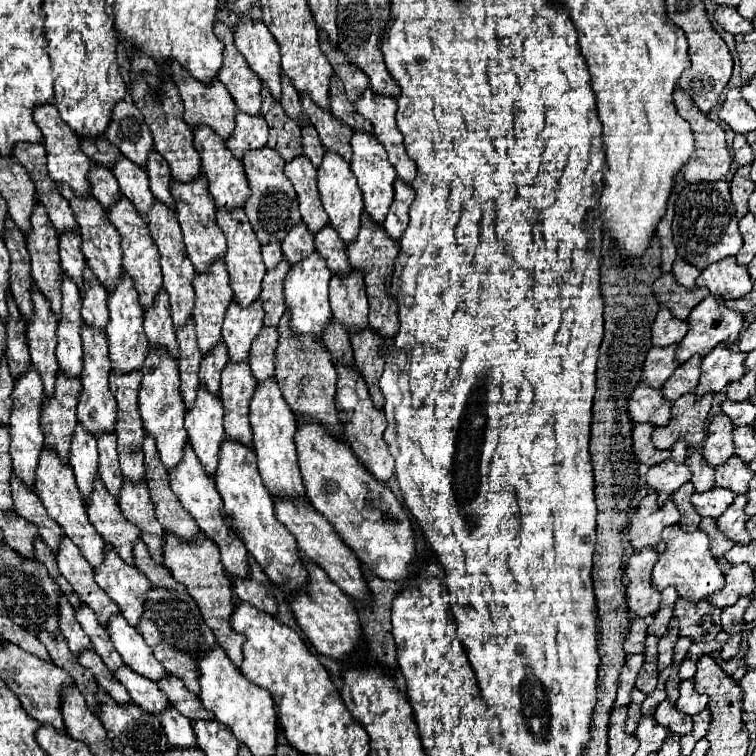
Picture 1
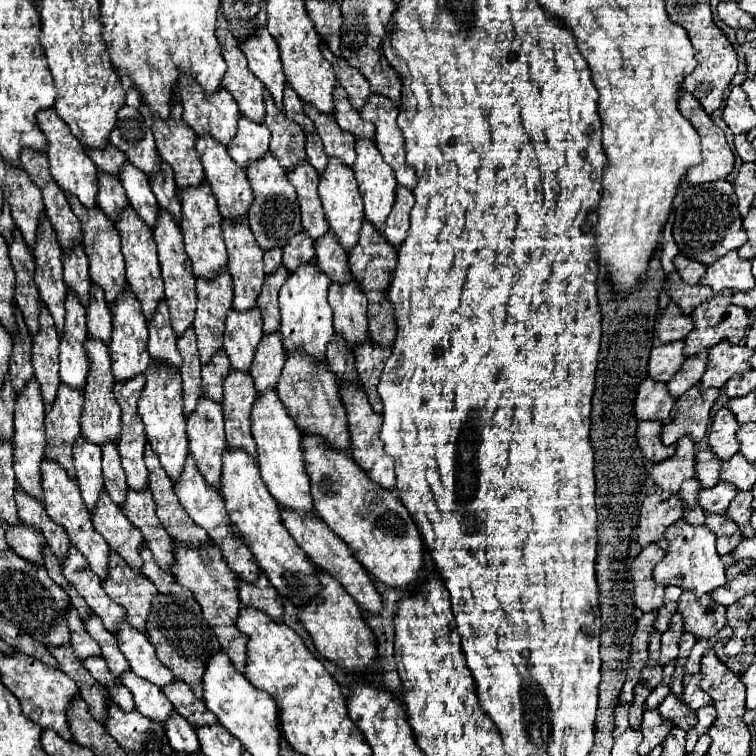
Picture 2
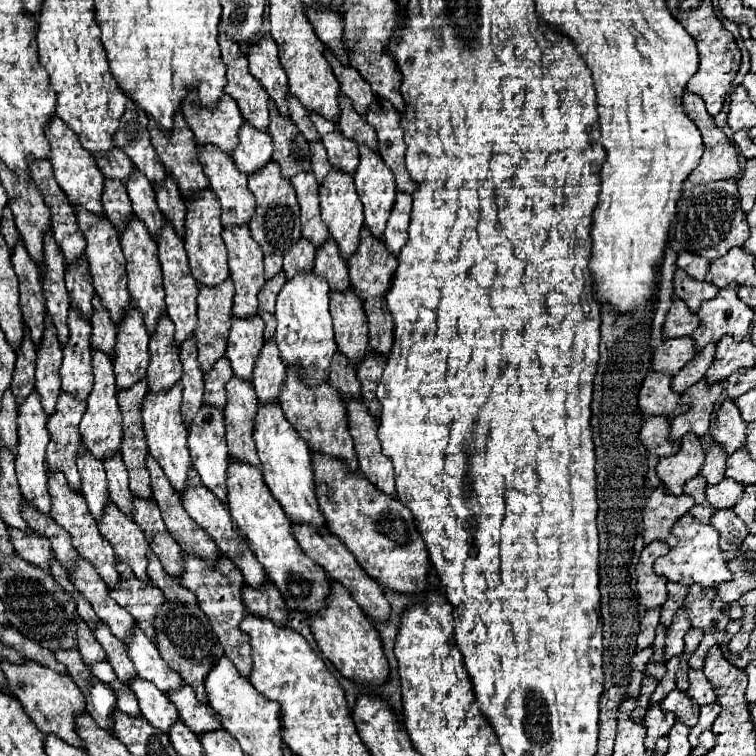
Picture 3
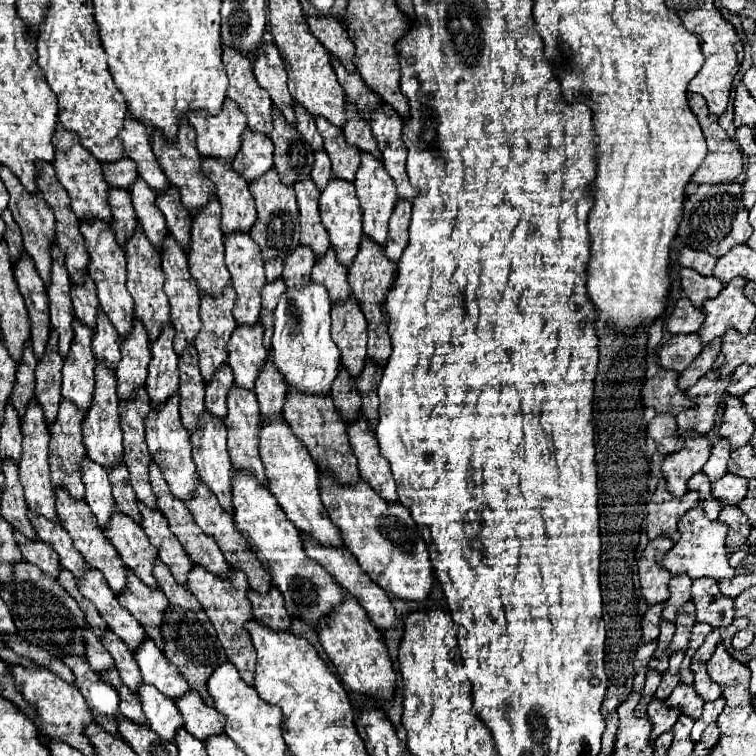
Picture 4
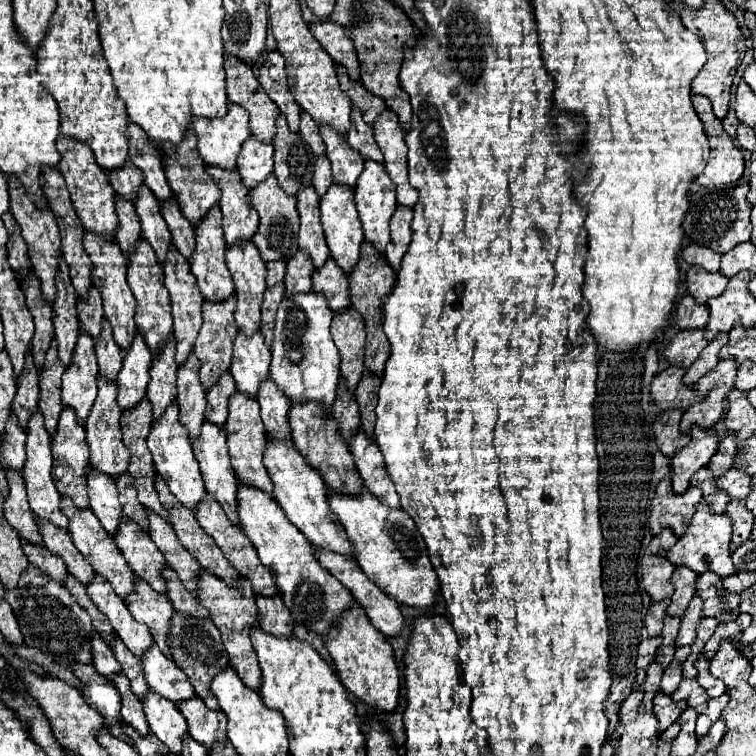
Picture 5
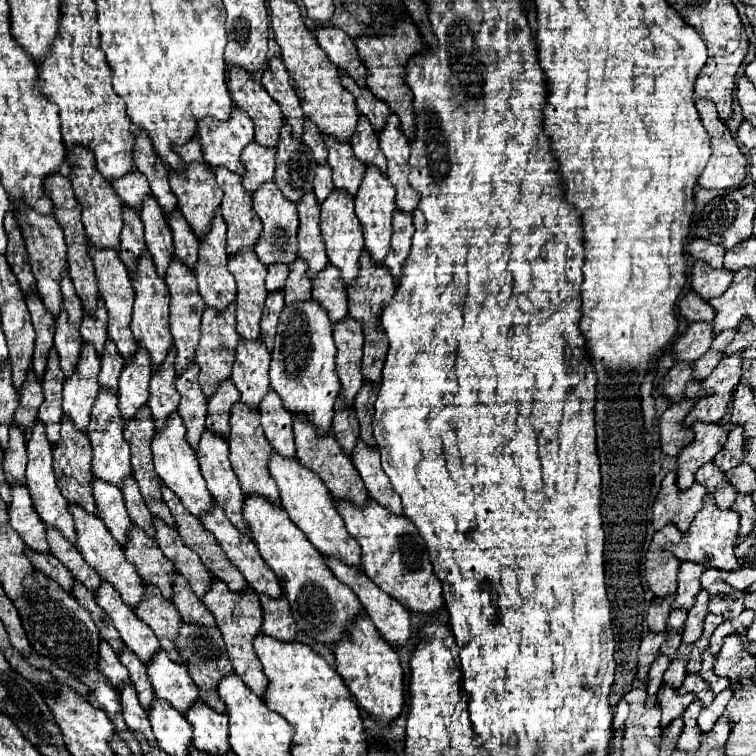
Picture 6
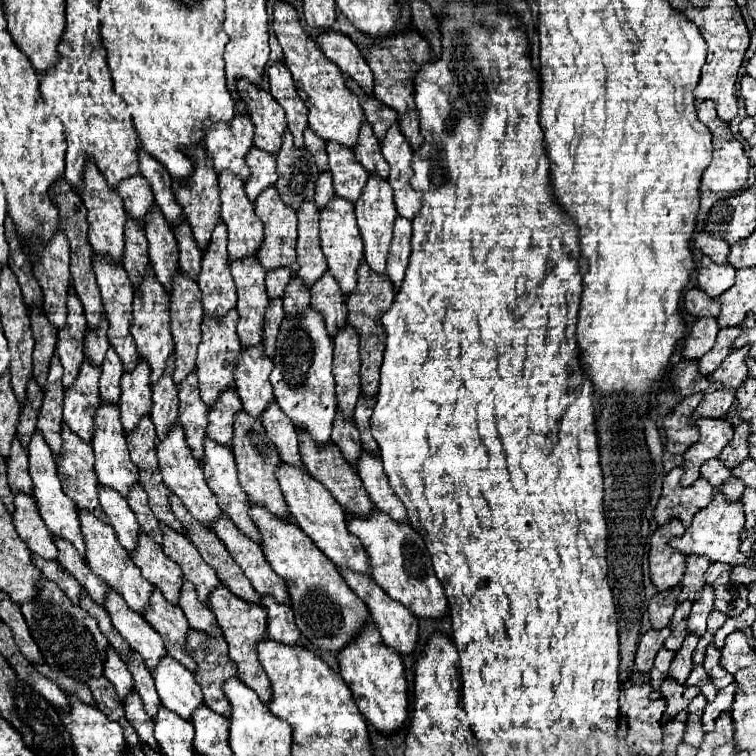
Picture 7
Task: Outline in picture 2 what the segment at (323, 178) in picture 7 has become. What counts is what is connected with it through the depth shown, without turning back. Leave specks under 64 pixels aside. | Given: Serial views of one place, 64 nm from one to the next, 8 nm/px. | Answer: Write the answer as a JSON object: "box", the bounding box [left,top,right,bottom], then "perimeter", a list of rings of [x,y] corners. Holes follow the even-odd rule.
{"box":[306,132,328,174],"perimeter":[[[316,132],[306,136],[306,154],[308,154],[308,162],[316,168],[316,172],[324,174],[324,170],[328,166],[328,156],[326,156],[322,140],[318,138]]]}

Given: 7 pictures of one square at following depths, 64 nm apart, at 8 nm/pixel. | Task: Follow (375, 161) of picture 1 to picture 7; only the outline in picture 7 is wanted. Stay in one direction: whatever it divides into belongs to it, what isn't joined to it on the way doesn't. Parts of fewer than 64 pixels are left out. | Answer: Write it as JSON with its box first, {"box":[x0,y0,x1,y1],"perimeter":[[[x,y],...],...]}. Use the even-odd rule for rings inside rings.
{"box":[356,176,398,274],"perimeter":[[[370,176],[366,188],[362,190],[362,196],[356,202],[356,218],[358,218],[360,236],[364,240],[366,264],[376,274],[386,272],[386,254],[388,254],[388,246],[390,246],[390,240],[392,240],[392,226],[394,226],[396,216],[398,216],[398,212],[396,212],[396,206],[394,206],[390,184],[382,178],[378,178],[378,176]]]}

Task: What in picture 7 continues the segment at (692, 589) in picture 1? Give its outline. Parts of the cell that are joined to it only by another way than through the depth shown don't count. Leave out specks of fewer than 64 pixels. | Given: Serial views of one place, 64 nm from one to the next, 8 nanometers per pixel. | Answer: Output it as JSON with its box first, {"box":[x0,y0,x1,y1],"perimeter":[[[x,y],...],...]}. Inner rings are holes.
{"box":[670,490,746,566],"perimeter":[[[716,490],[712,502],[702,508],[700,512],[694,514],[692,524],[688,526],[688,530],[684,532],[684,536],[680,538],[672,538],[670,544],[678,550],[682,550],[682,554],[704,554],[708,556],[712,562],[726,562],[730,566],[742,564],[746,562],[746,558],[740,552],[740,542],[742,542],[742,532],[744,532],[744,510],[742,510],[742,502],[730,502],[726,500],[726,496]]]}

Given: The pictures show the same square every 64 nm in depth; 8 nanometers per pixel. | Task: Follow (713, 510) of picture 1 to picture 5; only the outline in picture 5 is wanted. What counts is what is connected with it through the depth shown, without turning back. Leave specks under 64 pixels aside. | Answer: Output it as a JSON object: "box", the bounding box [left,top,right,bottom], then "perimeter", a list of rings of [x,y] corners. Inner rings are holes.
{"box":[718,468,752,500],"perimeter":[[[730,468],[724,476],[718,478],[718,488],[726,490],[732,500],[744,500],[750,494],[750,484],[752,476],[738,468]]]}

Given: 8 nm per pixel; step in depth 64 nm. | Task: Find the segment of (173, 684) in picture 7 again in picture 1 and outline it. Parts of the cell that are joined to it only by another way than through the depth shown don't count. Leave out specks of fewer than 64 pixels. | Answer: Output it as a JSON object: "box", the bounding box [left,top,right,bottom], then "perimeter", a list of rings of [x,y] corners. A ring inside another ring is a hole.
{"box":[106,614,166,682],"perimeter":[[[122,614],[110,618],[110,624],[106,628],[114,642],[114,648],[120,652],[128,668],[150,678],[152,682],[160,682],[162,678],[166,678],[166,670],[154,658],[152,648],[144,642],[142,634],[122,618]]]}

